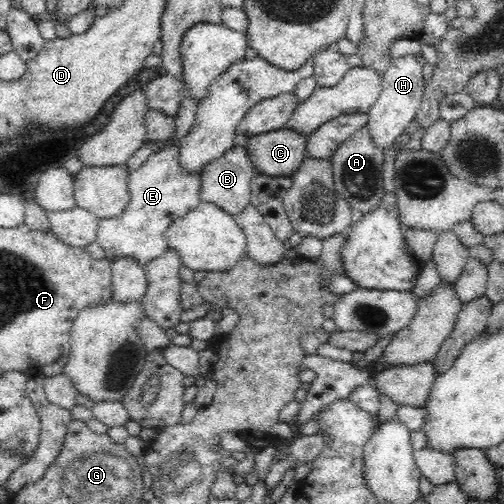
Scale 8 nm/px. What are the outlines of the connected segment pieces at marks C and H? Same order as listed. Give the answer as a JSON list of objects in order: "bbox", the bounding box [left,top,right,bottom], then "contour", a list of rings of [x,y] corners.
[{"bbox":[248,126,307,177],"contour":[[[284,126],[249,136],[248,155],[260,172],[269,177],[290,177],[307,157],[307,135]]]},{"bbox":[367,56,427,149],"contour":[[[401,56],[400,58],[393,58],[388,70],[382,74],[382,93],[376,104],[367,112],[370,135],[381,149],[398,140],[400,134],[403,134],[420,109],[427,85],[422,68],[418,57]]]}]

